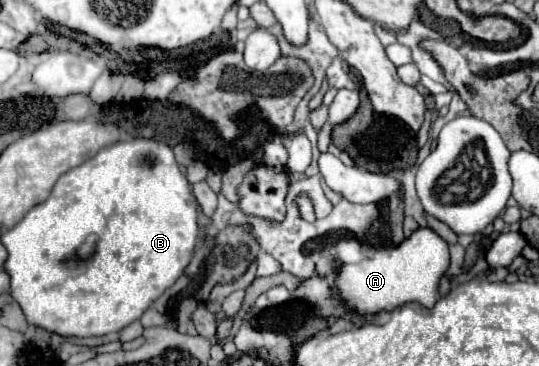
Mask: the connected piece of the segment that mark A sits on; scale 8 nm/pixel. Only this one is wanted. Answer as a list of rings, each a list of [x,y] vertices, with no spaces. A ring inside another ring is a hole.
[[[419,228],[399,248],[361,245],[362,251],[374,252],[373,258],[341,266],[339,274],[333,274],[333,290],[347,302],[349,308],[357,310],[359,314],[393,310],[407,302],[419,302],[425,308],[433,308],[439,278],[449,268],[449,248],[441,236],[437,236],[431,228]]]

